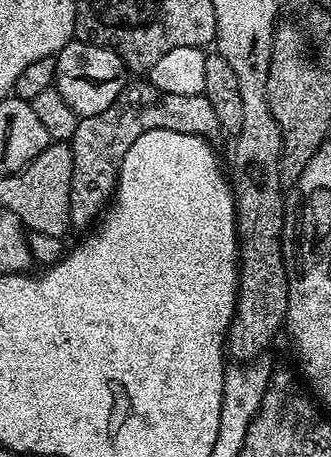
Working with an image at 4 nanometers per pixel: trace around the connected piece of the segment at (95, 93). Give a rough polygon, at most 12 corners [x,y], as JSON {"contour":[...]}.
{"contour":[[72,40],[55,85],[80,118],[105,112],[129,84],[116,50]]}

